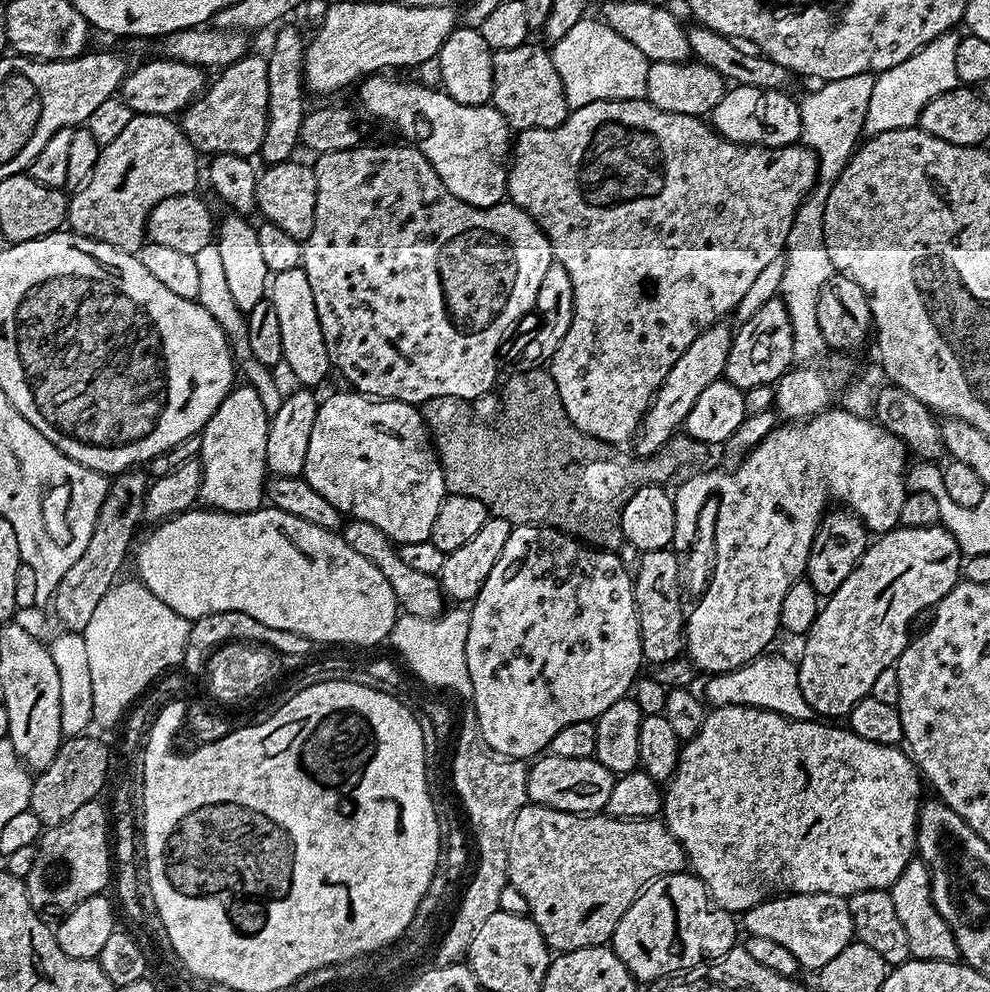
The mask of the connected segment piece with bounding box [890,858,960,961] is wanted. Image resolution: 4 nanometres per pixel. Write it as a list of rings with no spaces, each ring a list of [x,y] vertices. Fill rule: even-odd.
[[[913,858],[908,864],[907,870],[893,882],[890,891],[894,898],[894,911],[898,914],[898,919],[902,921],[902,930],[906,930],[906,939],[910,942],[911,959],[955,961],[960,956],[960,948],[956,944],[956,938],[946,918],[938,912],[932,901],[932,877],[928,865],[919,858]]]

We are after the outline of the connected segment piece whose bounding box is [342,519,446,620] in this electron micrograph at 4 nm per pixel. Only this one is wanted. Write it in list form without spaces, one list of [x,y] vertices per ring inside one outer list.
[[[349,519],[343,525],[342,535],[344,541],[354,551],[362,554],[362,558],[369,560],[380,571],[382,578],[386,578],[386,582],[390,582],[390,590],[394,590],[397,605],[407,615],[433,620],[434,617],[441,615],[445,611],[444,600],[446,601],[446,593],[440,587],[439,579],[435,575],[428,576],[426,573],[419,573],[418,570],[406,566],[406,563],[402,562],[402,558],[397,552],[397,545],[388,539],[385,532],[378,530],[378,526],[374,526],[365,520]]]

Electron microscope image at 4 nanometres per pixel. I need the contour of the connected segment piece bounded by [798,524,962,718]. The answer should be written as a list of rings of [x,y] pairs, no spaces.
[[[931,524],[930,526],[918,526],[917,528],[905,528],[897,526],[890,532],[877,535],[875,539],[869,543],[864,557],[856,563],[855,570],[850,574],[850,578],[846,578],[846,582],[842,582],[842,586],[838,586],[838,590],[834,595],[827,597],[823,601],[820,612],[816,616],[814,626],[803,637],[804,653],[798,659],[798,682],[802,694],[806,698],[806,702],[812,707],[813,713],[820,718],[832,718],[828,716],[847,717],[863,696],[871,693],[874,686],[874,678],[878,678],[878,674],[882,674],[882,670],[893,667],[900,655],[904,653],[904,647],[910,642],[908,636],[908,627],[912,624],[912,619],[919,614],[923,608],[931,609],[939,604],[942,598],[946,598],[946,594],[950,594],[950,590],[955,586],[962,576],[962,551],[959,542],[956,540],[955,532],[941,526],[940,524]]]

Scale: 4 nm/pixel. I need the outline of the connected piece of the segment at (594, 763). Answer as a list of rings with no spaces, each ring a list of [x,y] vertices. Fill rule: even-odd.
[[[544,754],[536,762],[537,764],[533,763],[528,770],[528,798],[531,803],[581,814],[596,814],[606,808],[607,802],[610,801],[614,776],[599,760],[558,758]]]

